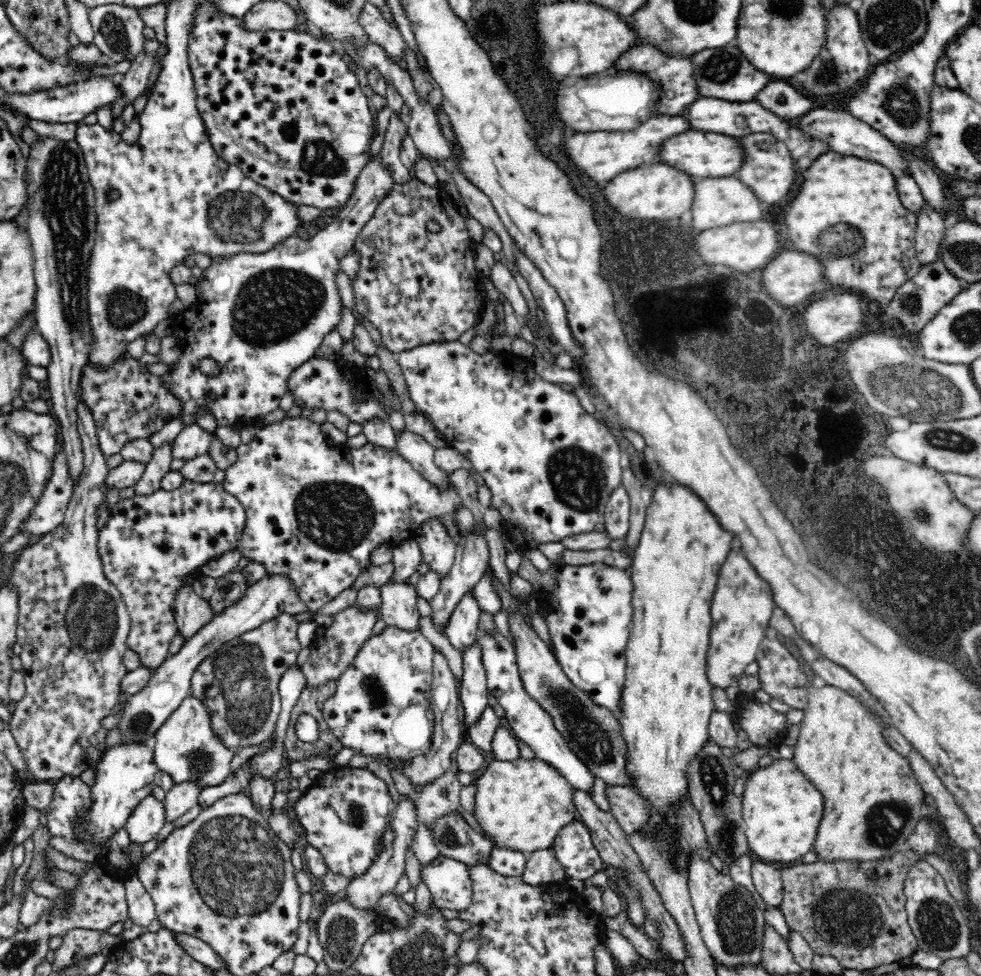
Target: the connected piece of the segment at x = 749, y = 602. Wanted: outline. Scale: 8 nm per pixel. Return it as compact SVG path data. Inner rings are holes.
M742 550L730 552L720 569L711 602L712 626L706 652L706 677L712 688L726 689L732 686L734 680L738 681L744 674L744 668L755 660L761 642L765 639L764 629L769 626L774 607L768 581L760 578Z

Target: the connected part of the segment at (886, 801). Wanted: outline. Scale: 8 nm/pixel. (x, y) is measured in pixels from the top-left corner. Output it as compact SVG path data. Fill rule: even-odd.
M809 684L807 693L808 700L803 709L803 720L798 725L800 731L793 747L792 760L822 792L826 804L812 851L825 864L888 860L906 848L909 834L914 832L916 823L925 815L924 798L927 794L915 780L908 760L885 742L881 718L872 714L859 699L834 685L815 688Z

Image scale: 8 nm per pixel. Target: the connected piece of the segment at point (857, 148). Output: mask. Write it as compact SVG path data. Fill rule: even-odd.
M824 108L812 109L799 117L796 124L804 130L802 133L806 137L824 142L828 146L828 150L832 150L832 152L854 154L854 156L864 158L864 160L879 162L882 166L890 168L893 173L908 173L908 169L906 169L908 163L900 153L900 149L903 147L889 141L879 130L874 130L869 124L862 122L860 119L858 120L852 114Z

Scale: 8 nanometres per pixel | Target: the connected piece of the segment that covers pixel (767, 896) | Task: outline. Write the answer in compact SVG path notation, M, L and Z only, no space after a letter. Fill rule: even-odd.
M754 858L751 870L755 890L761 894L768 906L779 908L784 894L780 867Z

